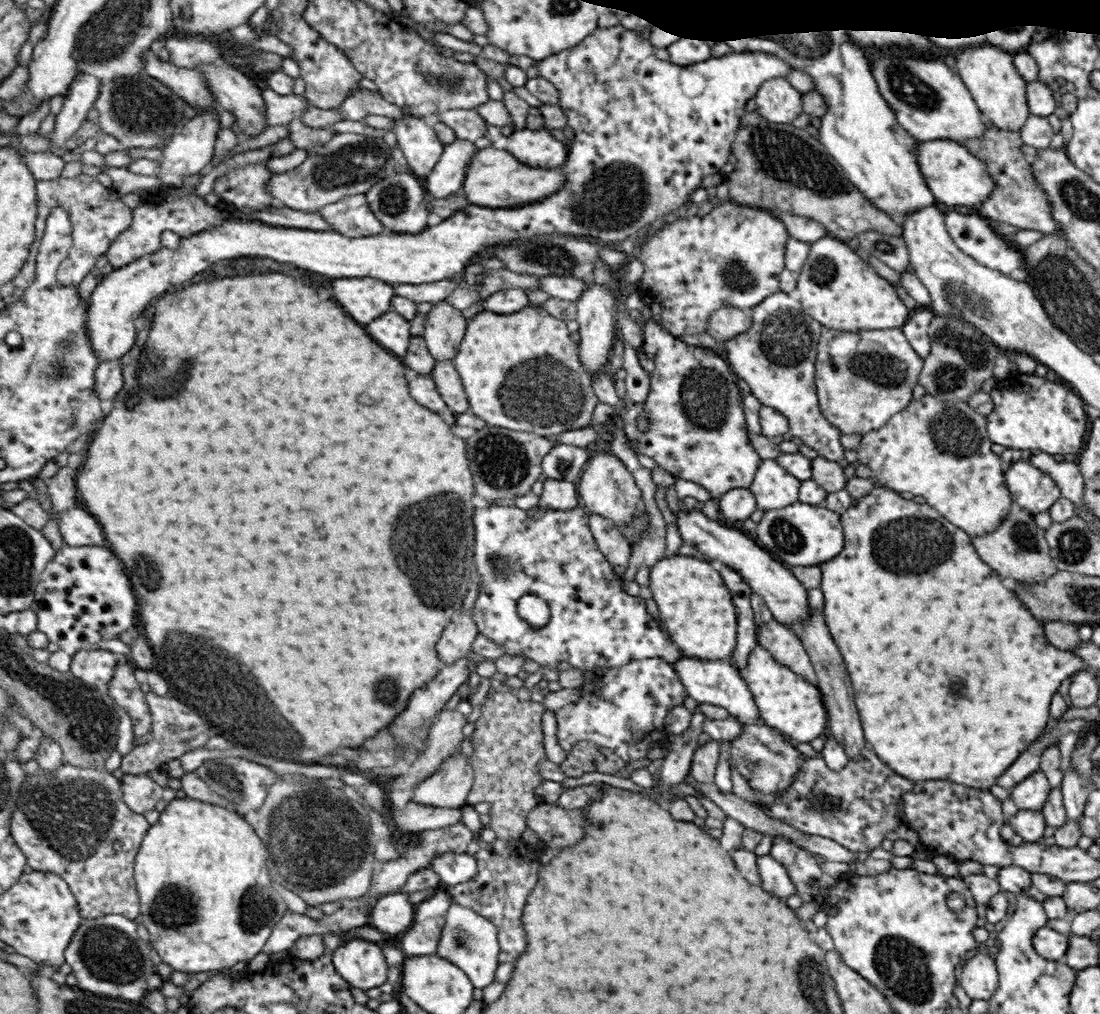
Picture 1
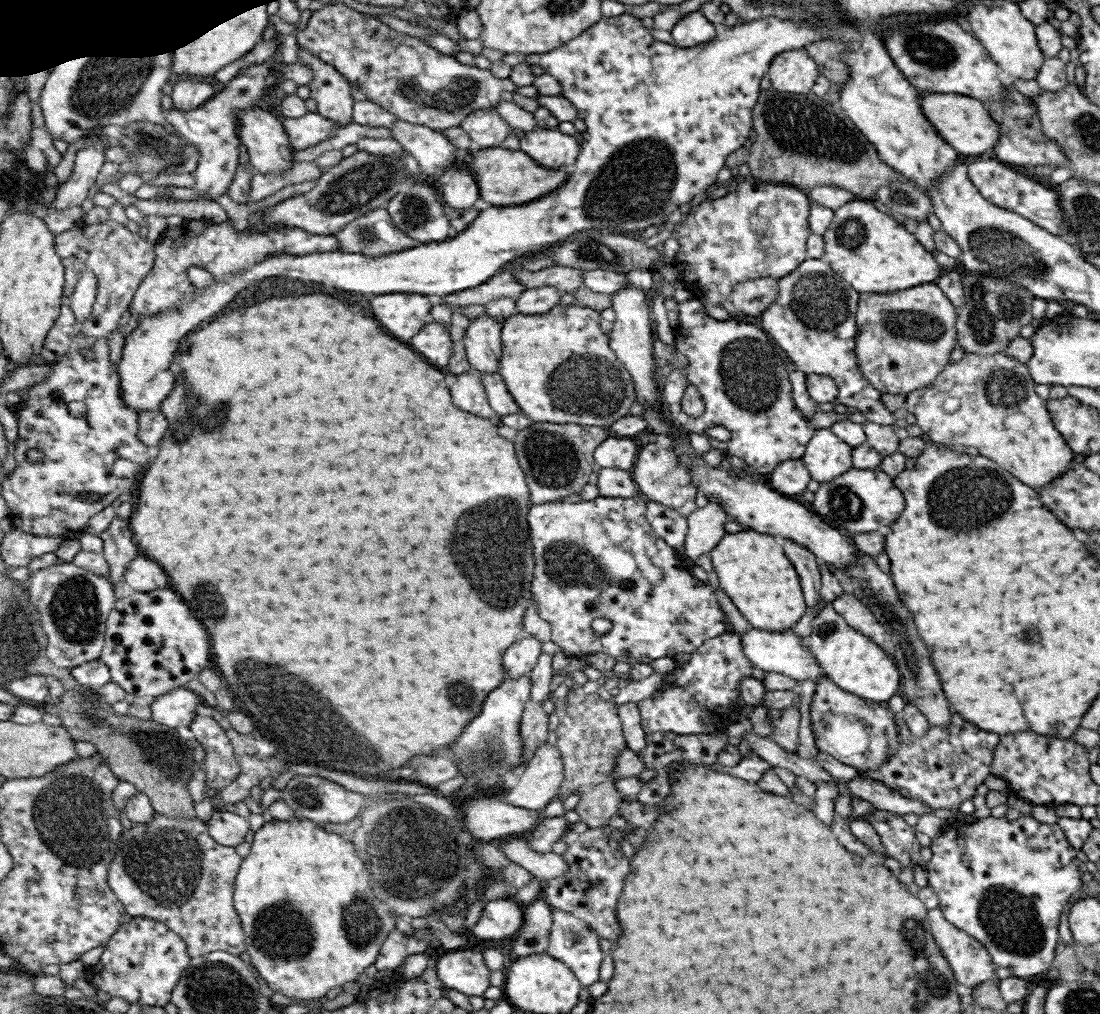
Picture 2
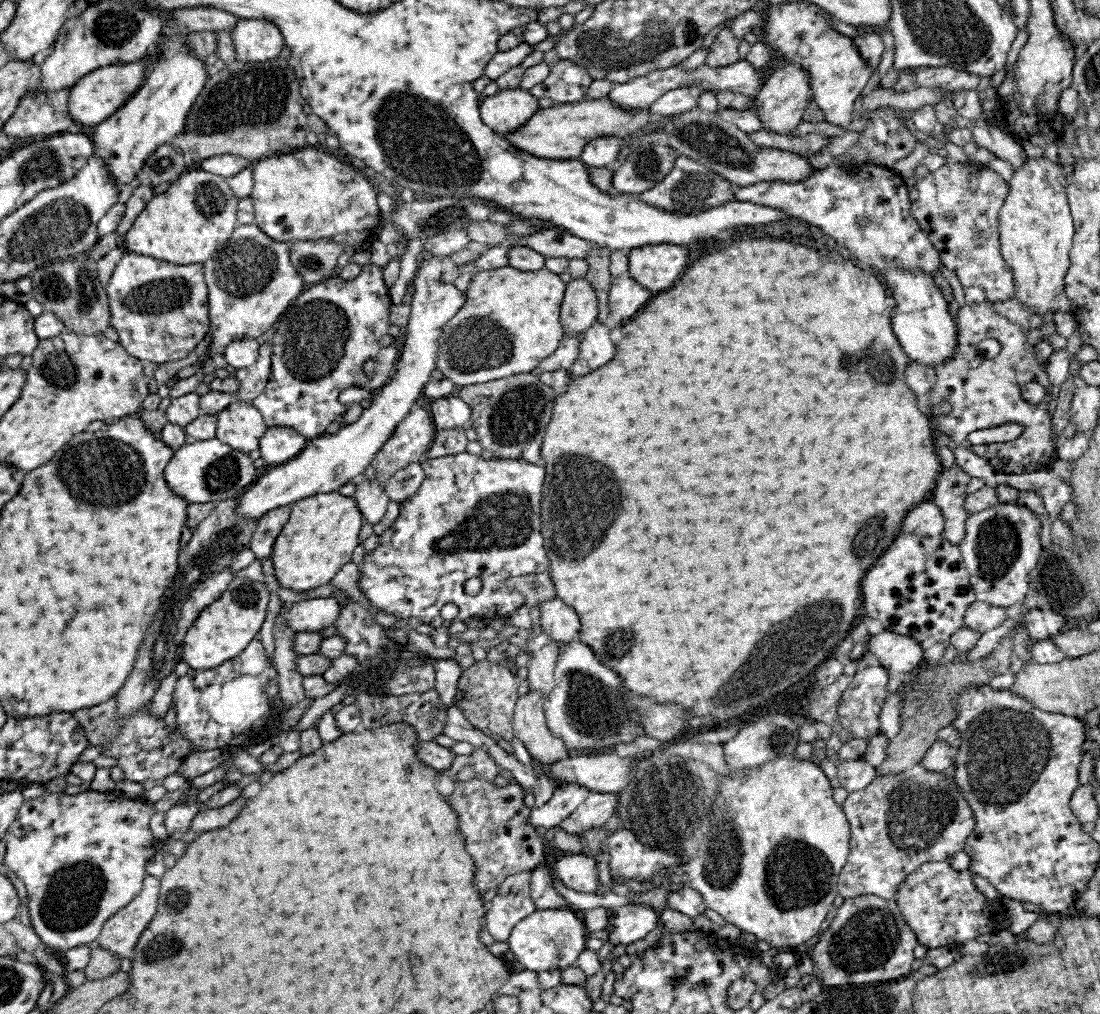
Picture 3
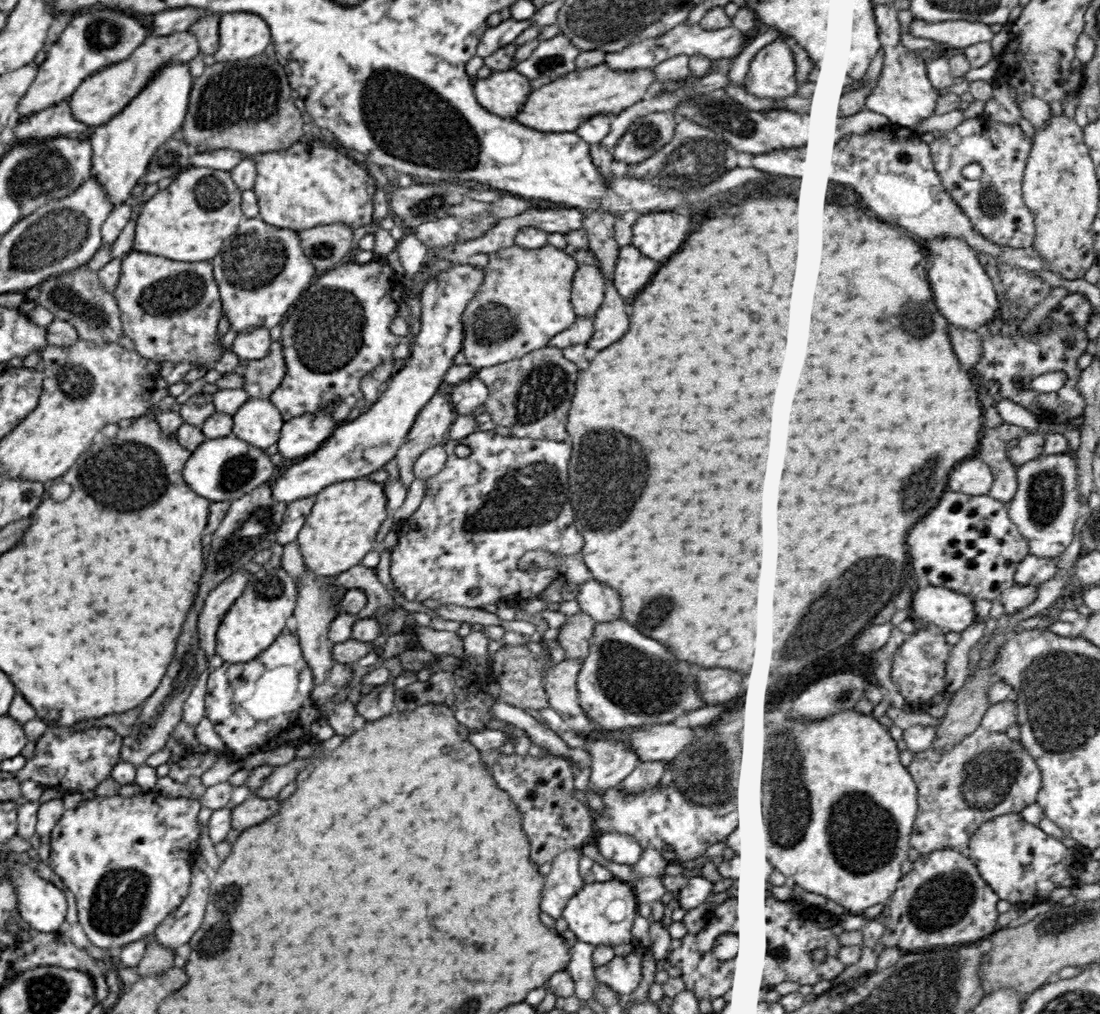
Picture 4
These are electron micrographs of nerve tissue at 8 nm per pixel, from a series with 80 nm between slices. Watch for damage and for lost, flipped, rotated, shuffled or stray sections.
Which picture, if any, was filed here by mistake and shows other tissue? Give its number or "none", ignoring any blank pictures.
none

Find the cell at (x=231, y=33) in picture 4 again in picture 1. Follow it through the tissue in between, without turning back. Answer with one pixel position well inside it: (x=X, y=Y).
(x=776, y=101)

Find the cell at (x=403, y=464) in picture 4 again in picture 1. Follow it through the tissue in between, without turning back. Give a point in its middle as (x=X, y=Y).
(x=607, y=489)

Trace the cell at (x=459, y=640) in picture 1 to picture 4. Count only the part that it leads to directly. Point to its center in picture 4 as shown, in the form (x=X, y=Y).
(x=600, y=603)

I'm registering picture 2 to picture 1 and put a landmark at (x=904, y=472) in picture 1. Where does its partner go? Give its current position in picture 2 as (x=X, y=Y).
(x=953, y=424)

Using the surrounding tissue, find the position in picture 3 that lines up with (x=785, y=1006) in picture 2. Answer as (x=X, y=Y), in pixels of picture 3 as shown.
(x=304, y=970)

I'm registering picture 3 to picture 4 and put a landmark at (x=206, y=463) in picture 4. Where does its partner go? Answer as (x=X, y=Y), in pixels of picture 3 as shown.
(x=185, y=466)

